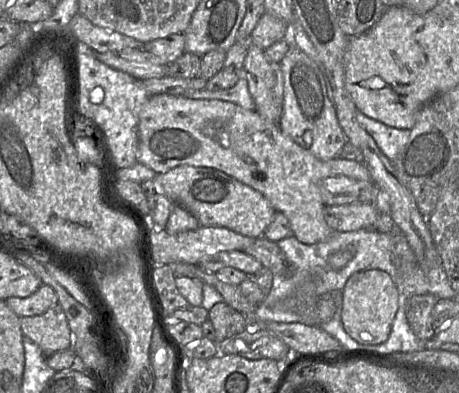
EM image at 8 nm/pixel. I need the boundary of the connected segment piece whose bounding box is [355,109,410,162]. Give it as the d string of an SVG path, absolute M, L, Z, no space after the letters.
M358 109L355 112L355 116L356 121L374 139L381 153L390 162L394 161L406 145L410 130L390 127L380 121L367 117Z

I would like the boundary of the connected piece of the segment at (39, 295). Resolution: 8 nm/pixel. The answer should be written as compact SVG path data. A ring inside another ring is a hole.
M41 284L28 297L10 297L5 302L19 318L43 314L52 306L58 304L55 291L46 284Z

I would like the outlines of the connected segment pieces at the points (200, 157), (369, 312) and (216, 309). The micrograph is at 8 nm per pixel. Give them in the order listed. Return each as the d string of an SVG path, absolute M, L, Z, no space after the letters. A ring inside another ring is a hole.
M182 95L150 96L142 106L138 121L137 162L157 174L166 173L181 165L222 171L260 192L276 212L287 217L294 237L305 244L324 241L334 233L324 217L327 206L322 199L321 183L325 178L339 175L358 181L374 182L363 162L342 158L320 160L283 133L279 125L266 122L256 110L246 110L231 102L190 99Z
M379 269L358 271L349 277L340 293L340 320L349 336L364 345L384 343L398 310L399 294L391 276Z
M224 301L216 303L208 311L208 319L213 324L216 335L214 342L217 345L224 339L241 333L247 326L245 316Z

